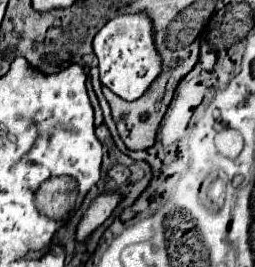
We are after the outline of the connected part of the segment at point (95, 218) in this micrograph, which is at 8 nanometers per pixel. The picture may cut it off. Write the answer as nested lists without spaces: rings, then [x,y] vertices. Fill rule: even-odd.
[[[104,193],[104,195],[96,197],[96,201],[92,201],[88,213],[84,213],[84,217],[78,225],[78,233],[76,233],[78,241],[84,241],[98,225],[102,225],[110,217],[110,213],[118,205],[118,201],[120,201],[120,197],[116,193]]]

